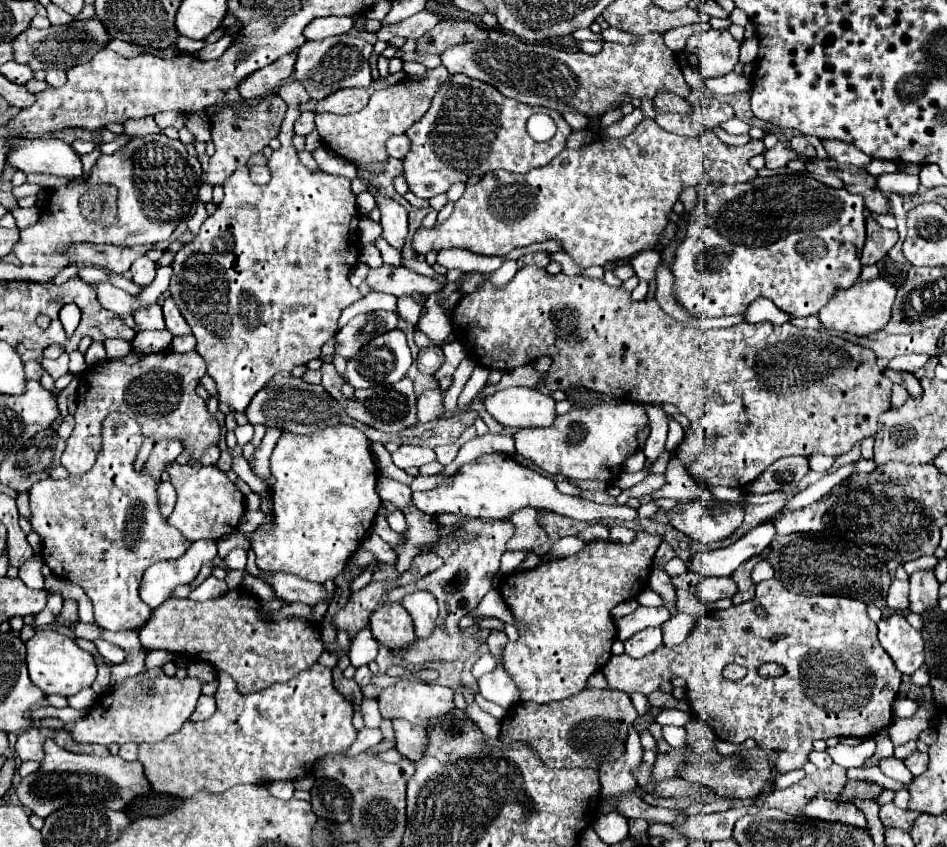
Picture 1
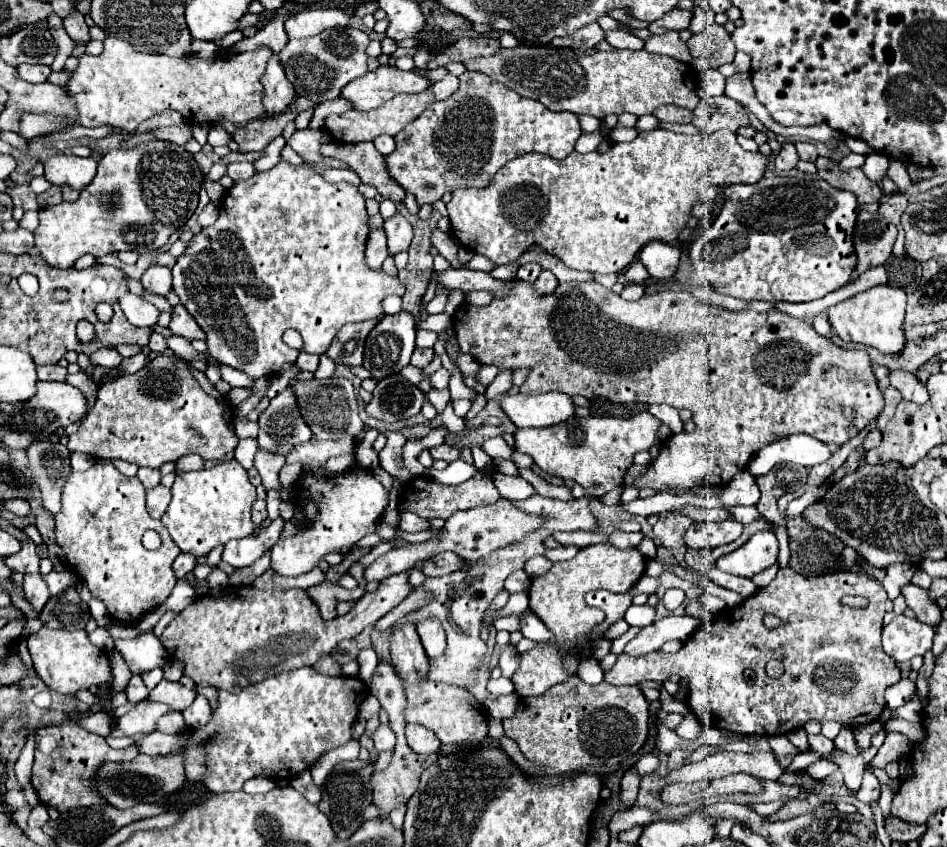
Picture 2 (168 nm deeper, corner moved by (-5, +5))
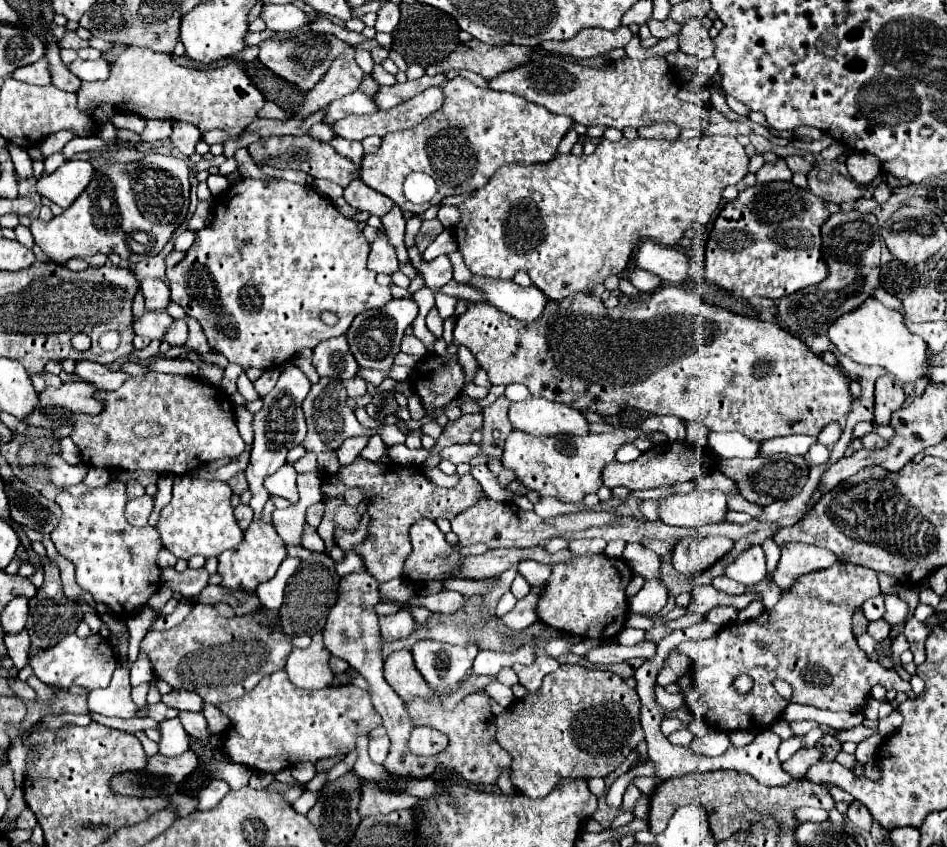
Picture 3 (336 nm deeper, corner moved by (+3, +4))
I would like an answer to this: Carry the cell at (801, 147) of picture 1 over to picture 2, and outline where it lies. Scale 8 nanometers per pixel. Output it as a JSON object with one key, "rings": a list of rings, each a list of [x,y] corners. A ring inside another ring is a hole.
{"rings":[[[798,142],[798,144],[796,144],[796,150],[798,150],[800,160],[816,162],[816,158],[818,158],[818,152],[816,152],[814,144],[810,144],[810,142]]]}

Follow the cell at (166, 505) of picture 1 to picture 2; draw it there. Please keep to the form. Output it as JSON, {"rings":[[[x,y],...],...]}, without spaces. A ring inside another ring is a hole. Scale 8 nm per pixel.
{"rings":[[[156,486],[152,490],[146,490],[146,508],[148,508],[148,514],[152,518],[162,518],[164,510],[168,508],[168,502],[170,502],[172,494],[170,494],[170,488],[166,486]]]}

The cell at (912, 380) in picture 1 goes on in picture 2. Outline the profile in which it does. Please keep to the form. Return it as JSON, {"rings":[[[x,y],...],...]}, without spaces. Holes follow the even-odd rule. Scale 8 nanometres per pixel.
{"rings":[[[894,370],[894,372],[890,372],[890,384],[902,394],[904,400],[910,400],[916,404],[928,402],[928,390],[922,382],[916,380],[916,374]]]}

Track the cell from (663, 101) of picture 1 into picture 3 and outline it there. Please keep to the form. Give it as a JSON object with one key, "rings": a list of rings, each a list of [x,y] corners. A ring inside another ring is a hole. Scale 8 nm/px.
{"rings":[[[656,123],[656,125],[648,125],[648,127],[640,127],[638,131],[640,137],[652,137],[652,139],[678,139],[680,135],[680,127],[676,127],[676,123]]]}

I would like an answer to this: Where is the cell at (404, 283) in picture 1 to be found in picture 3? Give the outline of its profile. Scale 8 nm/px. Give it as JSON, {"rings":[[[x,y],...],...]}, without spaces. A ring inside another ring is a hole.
{"rings":[[[472,275],[468,285],[484,293],[486,301],[498,307],[500,311],[528,323],[538,319],[540,313],[544,311],[544,305],[548,303],[544,299],[544,293],[536,285],[522,287],[514,283],[512,279],[502,281],[502,279],[488,279],[482,275],[480,277]]]}

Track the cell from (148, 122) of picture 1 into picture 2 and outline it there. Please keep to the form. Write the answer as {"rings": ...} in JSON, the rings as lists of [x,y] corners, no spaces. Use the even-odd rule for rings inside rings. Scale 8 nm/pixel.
{"rings":[[[182,124],[182,126],[168,126],[168,128],[154,130],[154,134],[156,134],[156,138],[160,138],[160,140],[168,140],[168,142],[186,146],[186,142],[192,138],[192,128],[190,128],[188,124]]]}

